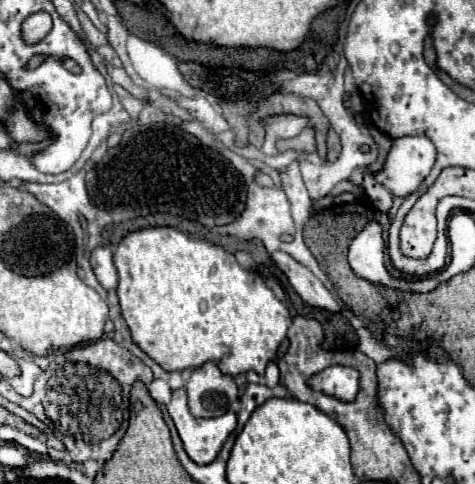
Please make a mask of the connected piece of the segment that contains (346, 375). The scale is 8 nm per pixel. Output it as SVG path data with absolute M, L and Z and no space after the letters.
M329 366L319 375L315 375L309 383L313 389L323 391L341 401L353 401L359 393L359 373L347 366Z

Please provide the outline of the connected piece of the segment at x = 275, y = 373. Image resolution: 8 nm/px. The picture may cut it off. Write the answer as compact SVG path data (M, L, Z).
M269 363L259 381L261 381L263 385L267 385L267 387L275 387L275 385L279 383L279 369L277 369L277 365L275 365L275 363Z

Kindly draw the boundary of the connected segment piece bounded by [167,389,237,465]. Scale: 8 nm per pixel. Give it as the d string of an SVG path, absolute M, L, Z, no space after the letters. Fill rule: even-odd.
M185 389L173 391L167 411L181 435L187 455L199 465L211 463L219 455L229 433L237 427L237 417L233 411L227 411L225 415L213 419L193 417L187 407Z

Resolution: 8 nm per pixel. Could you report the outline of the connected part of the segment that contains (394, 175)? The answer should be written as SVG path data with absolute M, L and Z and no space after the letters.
M399 137L387 153L383 169L373 177L391 191L393 197L407 197L419 189L435 165L435 145L425 137Z

